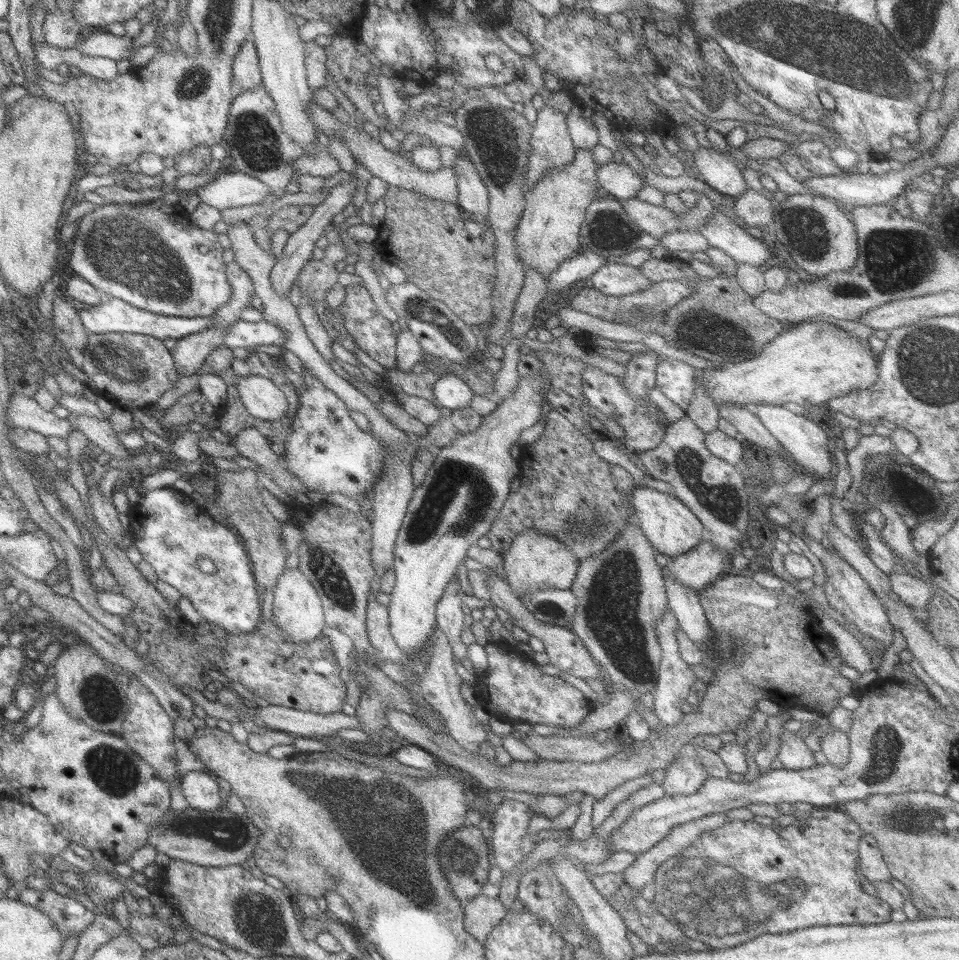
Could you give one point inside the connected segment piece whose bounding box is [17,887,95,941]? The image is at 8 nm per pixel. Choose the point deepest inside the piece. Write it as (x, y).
(69, 916)

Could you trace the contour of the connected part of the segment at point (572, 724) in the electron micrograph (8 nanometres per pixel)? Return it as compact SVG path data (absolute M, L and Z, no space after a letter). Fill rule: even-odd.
M489 642L483 646L486 652L487 668L475 681L477 703L490 716L497 713L509 720L522 720L530 725L545 724L559 728L575 728L590 713L593 706L583 695L555 675L547 675L531 661L519 658L515 650L503 650Z

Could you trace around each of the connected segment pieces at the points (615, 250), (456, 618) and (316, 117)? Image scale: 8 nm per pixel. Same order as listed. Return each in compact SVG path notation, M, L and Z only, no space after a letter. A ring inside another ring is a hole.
M608 195L602 198L596 197L587 205L579 236L581 250L592 250L605 257L606 260L613 258L613 256L621 256L631 250L635 250L635 248L651 249L658 244L652 236L645 234L627 216L620 201Z
M454 576L445 585L442 595L434 606L435 628L446 636L456 661L467 657L466 646L459 640L459 633L468 621L461 609L459 593L459 583L457 577Z
M312 101L308 104L308 115L317 131L324 132L329 139L337 137L343 141L354 156L354 160L359 161L370 172L371 176L383 180L391 187L407 189L409 192L419 193L433 200L449 202L450 204L457 202L456 174L451 167L441 166L433 172L423 172L407 160L406 154L385 149L379 141L371 139L366 131L356 130L351 123L340 124L328 110L321 108Z

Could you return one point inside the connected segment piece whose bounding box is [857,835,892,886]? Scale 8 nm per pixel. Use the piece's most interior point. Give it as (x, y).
(870, 860)

